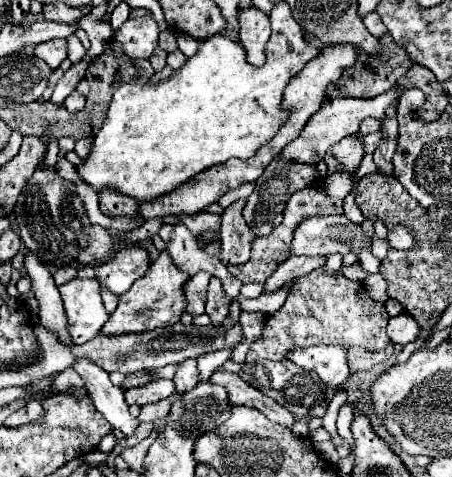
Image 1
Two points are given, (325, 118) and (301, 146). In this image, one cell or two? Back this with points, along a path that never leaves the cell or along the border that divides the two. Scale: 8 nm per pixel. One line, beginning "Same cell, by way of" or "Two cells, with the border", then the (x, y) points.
Same cell, by way of (318, 137)

